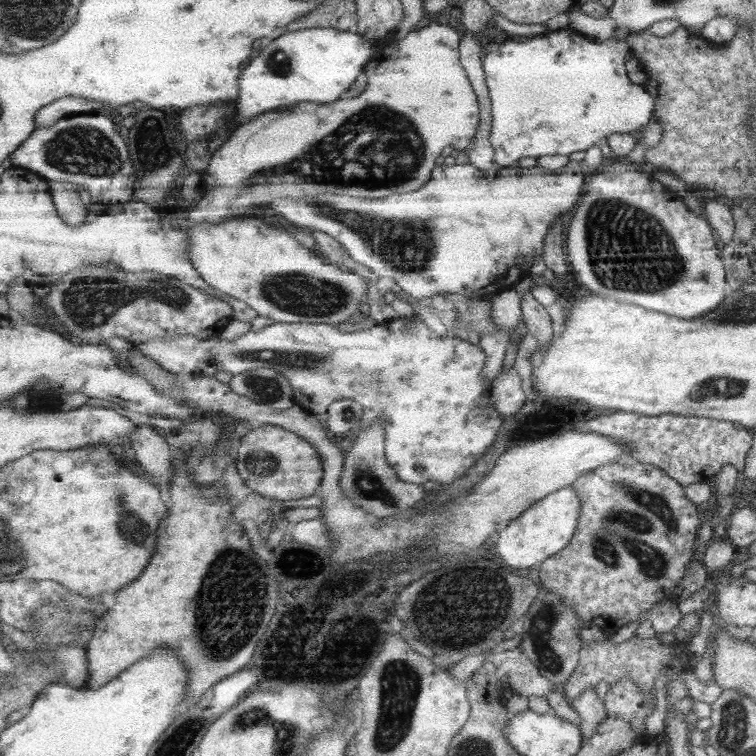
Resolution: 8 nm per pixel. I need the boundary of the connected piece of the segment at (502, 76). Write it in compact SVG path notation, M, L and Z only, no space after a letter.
M566 28L557 31L547 30L541 35L536 35L530 42L504 42L504 48L500 46L498 52L488 53L488 58L484 56L485 74L487 91L490 99L492 127L490 127L490 146L495 150L495 162L501 167L512 166L517 164L520 158L525 156L532 156L538 158L539 156L552 156L560 154L562 156L571 155L574 152L586 151L588 148L596 145L602 139L606 140L610 135L620 134L633 134L639 133L641 128L646 128L653 116L656 108L655 98L647 92L643 85L633 83L627 75L625 62L632 57L628 43L622 40L611 38L604 42L596 42L592 39L586 38L574 29Z

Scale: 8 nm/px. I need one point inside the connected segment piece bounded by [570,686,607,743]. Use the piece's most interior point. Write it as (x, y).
(592, 710)

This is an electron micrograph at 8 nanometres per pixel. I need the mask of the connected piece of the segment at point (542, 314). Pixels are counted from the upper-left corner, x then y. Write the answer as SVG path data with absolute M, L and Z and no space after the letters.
M531 293L521 298L521 318L528 328L528 334L536 338L539 346L546 346L554 337L551 318L546 309Z

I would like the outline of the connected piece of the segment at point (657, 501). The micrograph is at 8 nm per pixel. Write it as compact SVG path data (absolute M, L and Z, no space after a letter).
M628 458L622 462L608 463L602 466L597 466L594 470L581 474L571 484L571 487L576 491L576 494L581 500L577 527L572 535L567 547L564 547L559 553L548 557L546 561L542 561L540 566L539 581L544 586L545 591L552 592L558 595L562 601L574 605L578 617L582 622L591 622L592 626L597 626L605 630L608 636L612 635L615 630L622 626L627 626L631 623L642 623L646 619L646 613L652 609L652 606L660 603L664 598L674 598L674 589L680 585L682 577L686 574L686 569L689 567L689 562L695 558L696 546L704 540L704 537L699 533L701 521L698 517L698 510L691 500L688 500L685 495L685 490L681 484L678 484L673 478L670 478L661 468L657 466L638 462L636 459Z

